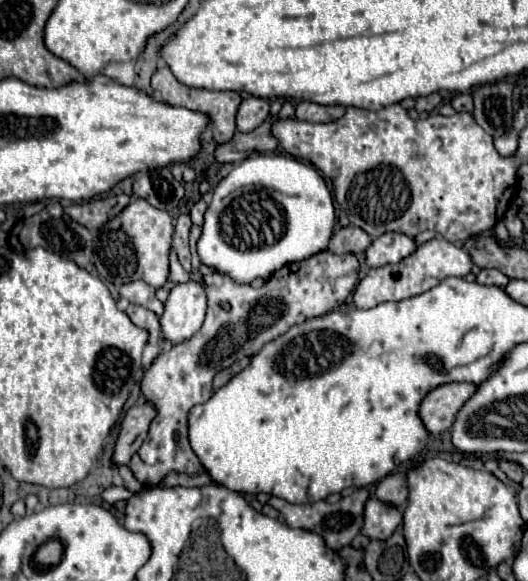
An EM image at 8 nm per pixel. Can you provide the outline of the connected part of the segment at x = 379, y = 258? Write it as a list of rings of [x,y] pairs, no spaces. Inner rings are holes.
[[[385,233],[369,245],[369,249],[365,251],[365,261],[371,267],[399,263],[401,259],[409,257],[415,249],[417,243],[413,237],[407,237],[405,233]]]

